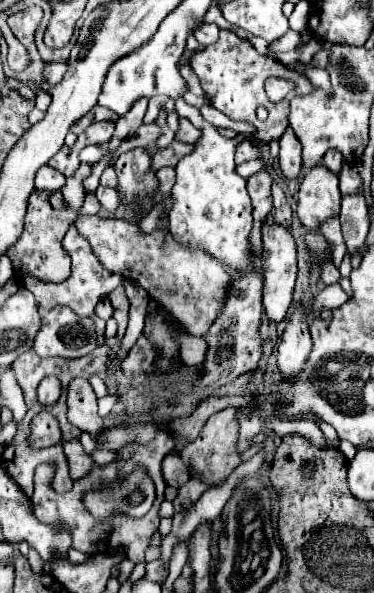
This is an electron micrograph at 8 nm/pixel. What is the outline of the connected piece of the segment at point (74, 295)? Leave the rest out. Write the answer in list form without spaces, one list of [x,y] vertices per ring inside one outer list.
[[[74,222],[70,224],[68,234],[66,234],[66,238],[64,238],[64,248],[66,248],[66,252],[70,252],[70,258],[72,258],[72,274],[70,274],[68,280],[60,283],[44,283],[32,276],[32,274],[26,274],[26,276],[24,276],[24,286],[34,294],[34,297],[38,300],[38,304],[40,304],[40,308],[44,308],[44,310],[52,310],[54,306],[64,304],[64,306],[74,308],[74,312],[78,312],[80,316],[94,316],[96,328],[98,328],[98,332],[100,332],[100,330],[104,330],[104,324],[106,324],[106,322],[100,320],[100,318],[96,318],[94,306],[96,306],[102,298],[106,298],[114,288],[122,286],[122,284],[124,284],[124,278],[122,278],[122,276],[116,276],[116,274],[110,272],[110,270],[106,270],[106,268],[98,262],[98,258],[94,256],[88,240],[76,230]]]

